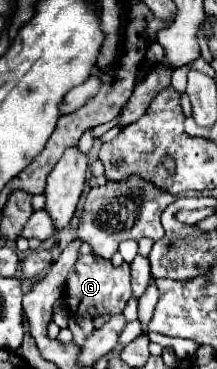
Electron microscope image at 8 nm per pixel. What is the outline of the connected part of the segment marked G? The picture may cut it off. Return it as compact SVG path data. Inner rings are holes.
M92 254L78 258L66 280L66 308L76 318L94 320L102 314L120 314L130 300L130 266L112 266L110 260L96 258Z

